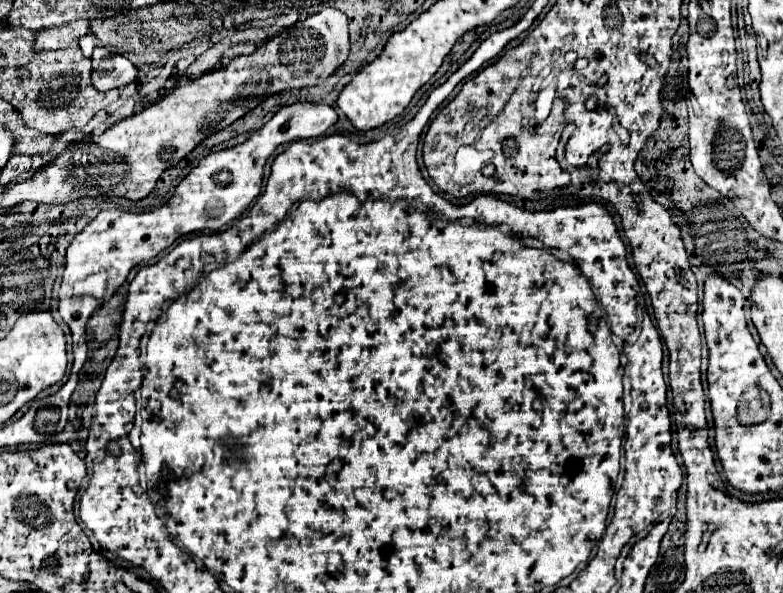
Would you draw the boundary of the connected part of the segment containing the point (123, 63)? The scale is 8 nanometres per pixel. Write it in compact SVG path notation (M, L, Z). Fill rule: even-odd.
M96 47L92 53L92 83L98 91L120 89L132 83L138 69L122 55L114 55L110 49Z

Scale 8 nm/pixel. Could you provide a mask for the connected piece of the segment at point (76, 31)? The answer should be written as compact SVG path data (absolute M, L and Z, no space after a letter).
M76 19L54 29L42 29L36 37L36 49L66 49L72 41L78 41L90 31L88 19Z

